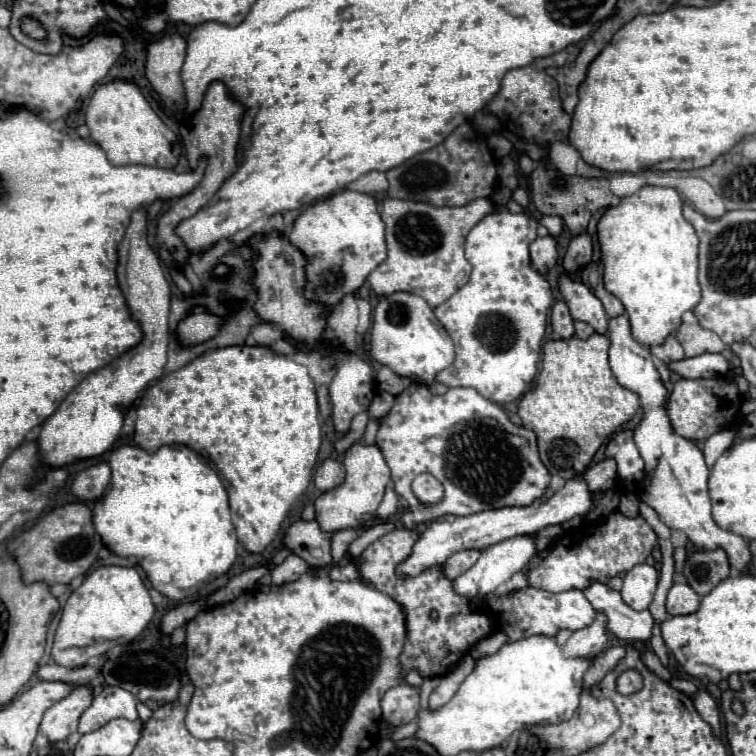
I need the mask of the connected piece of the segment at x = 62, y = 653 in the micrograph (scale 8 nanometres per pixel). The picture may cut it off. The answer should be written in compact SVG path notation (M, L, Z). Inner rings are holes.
M98 567L68 597L54 635L52 659L64 667L80 667L90 657L110 651L112 641L130 643L136 639L152 617L154 605L140 575L132 567ZM100 639L104 641L96 643Z

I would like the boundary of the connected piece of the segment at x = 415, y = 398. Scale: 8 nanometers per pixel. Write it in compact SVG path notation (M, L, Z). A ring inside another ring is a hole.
M412 383L396 397L392 411L382 419L376 437L376 445L382 449L392 471L394 489L408 503L408 509L400 519L406 529L416 529L420 523L436 521L444 515L462 517L484 509L526 507L544 495L550 473L538 457L536 441L506 433L502 427L510 431L514 425L500 405L484 399L472 387L454 387L444 395L434 395L434 399L430 395L426 385ZM416 473L432 473L438 477L446 489L444 503L428 507L418 503L410 489Z

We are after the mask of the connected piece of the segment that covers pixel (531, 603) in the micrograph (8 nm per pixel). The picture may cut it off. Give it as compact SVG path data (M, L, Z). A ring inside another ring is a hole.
M526 587L515 591L510 596L513 608L508 613L507 623L509 619L518 620L518 631L506 631L508 633L508 641L518 641L524 637L532 637L532 635L556 635L560 629L582 629L588 627L594 617L596 617L596 609L590 605L590 601L584 597L582 591L570 589L570 591L562 591L562 593L548 593L542 589L534 589L534 587Z

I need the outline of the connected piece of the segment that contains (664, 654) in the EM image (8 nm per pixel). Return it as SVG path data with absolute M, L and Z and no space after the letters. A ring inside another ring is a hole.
M658 625L654 627L654 635L652 635L652 639L650 639L650 645L652 645L652 651L658 655L658 659L660 659L660 663L666 667L668 665L668 649L666 649L666 645L664 645L664 641L662 641L662 637L660 637L660 631L658 631Z

